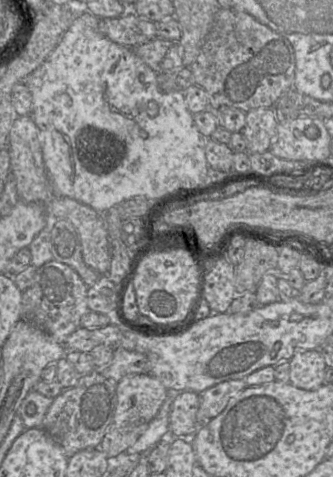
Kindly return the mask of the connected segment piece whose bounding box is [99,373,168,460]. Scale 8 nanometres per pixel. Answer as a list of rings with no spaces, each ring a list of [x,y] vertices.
[[[149,373],[128,375],[116,383],[114,416],[99,446],[107,459],[113,460],[127,452],[145,433],[165,401],[167,392],[167,388]]]

